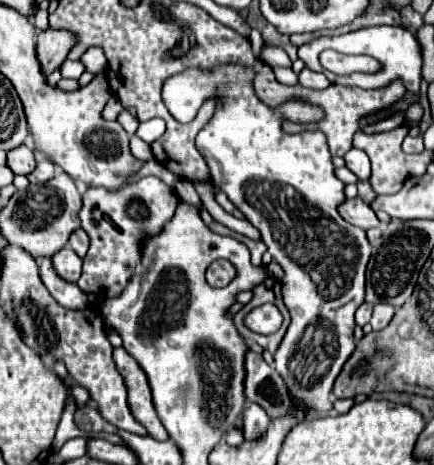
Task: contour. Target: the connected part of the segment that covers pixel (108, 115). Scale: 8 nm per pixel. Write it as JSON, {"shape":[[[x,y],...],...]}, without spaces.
{"shape":[[[112,96],[103,110],[103,118],[107,121],[116,120],[117,115],[123,110],[119,100]]]}

